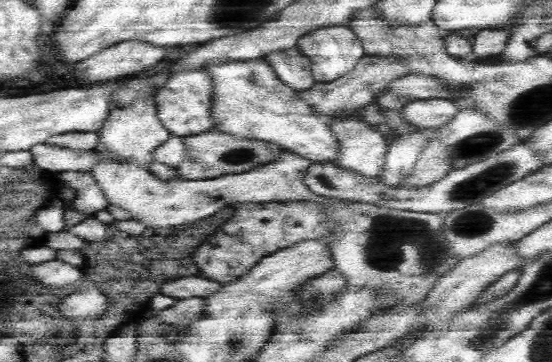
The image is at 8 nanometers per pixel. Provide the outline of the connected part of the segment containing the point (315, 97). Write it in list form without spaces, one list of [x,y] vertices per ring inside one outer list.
[[[365,54],[365,58],[357,64],[355,70],[351,70],[349,74],[345,74],[337,82],[315,84],[313,88],[309,88],[303,94],[303,98],[313,106],[313,110],[317,110],[317,114],[335,118],[339,112],[341,114],[349,112],[349,108],[367,106],[367,104],[375,102],[375,98],[381,94],[383,88],[387,88],[395,80],[407,78],[409,74],[413,74],[413,64],[405,56],[367,56]]]

